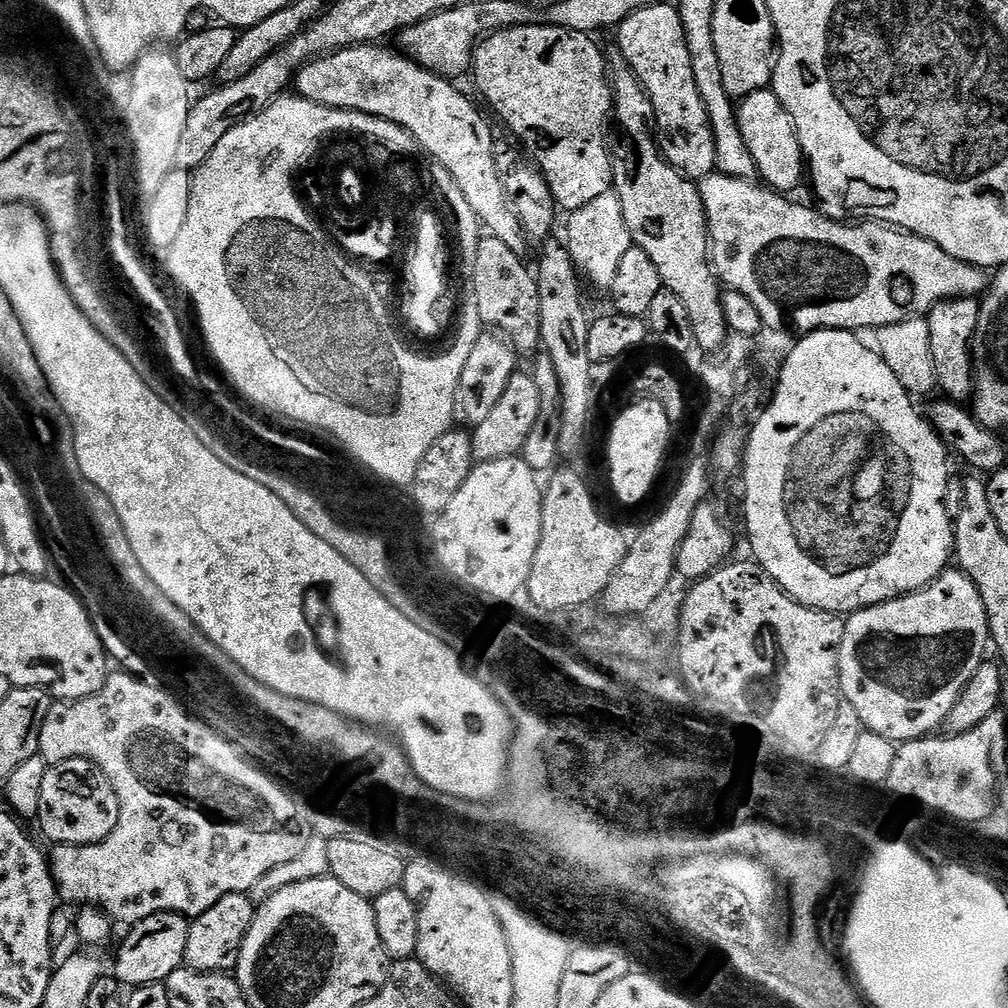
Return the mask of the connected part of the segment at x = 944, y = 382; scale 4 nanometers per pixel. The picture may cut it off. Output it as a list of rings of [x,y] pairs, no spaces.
[[[976,298],[943,300],[926,319],[930,326],[931,350],[936,366],[939,391],[949,400],[964,402],[974,391],[974,364],[972,368],[972,340],[977,339],[980,326],[981,301]]]

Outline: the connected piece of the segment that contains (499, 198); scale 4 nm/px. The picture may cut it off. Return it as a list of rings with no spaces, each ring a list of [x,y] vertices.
[[[359,44],[356,48],[341,48],[319,60],[309,60],[294,77],[295,91],[310,102],[348,108],[354,113],[377,116],[405,128],[417,145],[449,172],[445,173],[476,212],[481,225],[510,246],[510,250],[526,253],[526,224],[510,203],[510,193],[505,177],[500,177],[501,165],[492,144],[492,128],[484,121],[483,114],[452,85],[455,83],[451,79],[428,71],[399,51],[391,52],[384,47],[388,46]]]

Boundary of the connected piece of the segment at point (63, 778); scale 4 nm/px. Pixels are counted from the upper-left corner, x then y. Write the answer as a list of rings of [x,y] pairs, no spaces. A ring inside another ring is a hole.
[[[67,760],[49,767],[42,782],[38,825],[56,846],[97,844],[118,826],[118,794],[98,766],[88,760]]]

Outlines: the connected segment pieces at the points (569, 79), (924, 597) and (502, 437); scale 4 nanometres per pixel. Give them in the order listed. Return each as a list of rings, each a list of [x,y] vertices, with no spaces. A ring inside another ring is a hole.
[[[543,22],[519,24],[485,36],[476,45],[470,69],[471,75],[476,75],[476,88],[484,95],[485,102],[540,163],[539,171],[548,182],[555,207],[565,208],[568,214],[614,188],[614,160],[612,164],[604,141],[604,123],[607,120],[609,123],[613,115],[610,64],[592,40],[595,39],[589,33],[555,28]]]
[[[946,570],[933,584],[928,584],[922,590],[911,592],[909,596],[899,596],[890,602],[875,604],[869,608],[863,608],[860,612],[853,612],[844,620],[844,633],[840,643],[840,690],[843,699],[849,700],[854,709],[858,712],[863,727],[874,734],[882,734],[882,738],[890,738],[894,742],[906,740],[923,740],[925,736],[933,735],[936,728],[945,723],[948,715],[954,710],[954,704],[966,690],[970,678],[979,670],[980,665],[985,663],[984,656],[990,650],[990,637],[988,635],[988,619],[986,618],[986,606],[982,606],[982,598],[970,582],[965,572],[959,570]]]
[[[516,371],[510,378],[508,385],[506,385],[505,392],[502,393],[502,399],[495,404],[493,412],[471,429],[473,461],[476,464],[485,464],[486,462],[494,462],[511,456],[519,457],[526,446],[526,438],[530,438],[530,430],[534,430],[534,422],[538,422],[541,414],[542,394],[538,391],[538,382],[535,375],[531,371]]]

